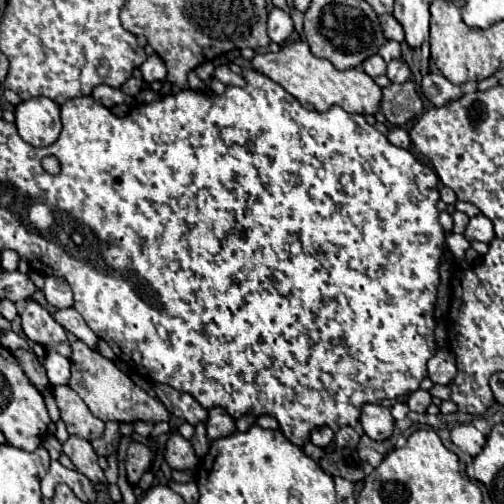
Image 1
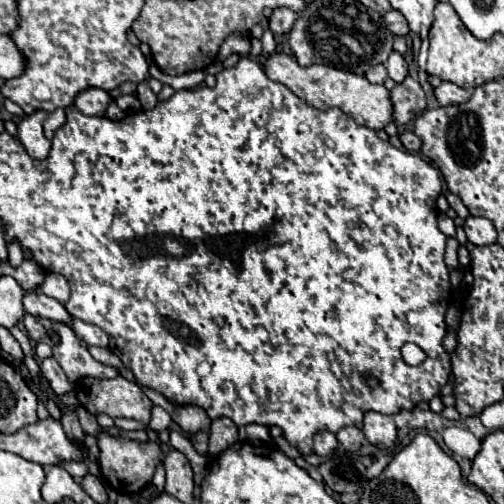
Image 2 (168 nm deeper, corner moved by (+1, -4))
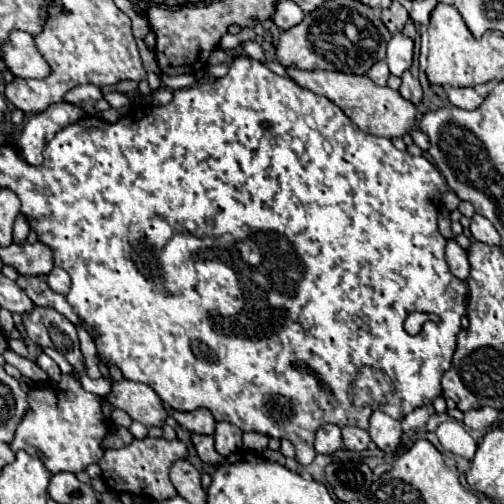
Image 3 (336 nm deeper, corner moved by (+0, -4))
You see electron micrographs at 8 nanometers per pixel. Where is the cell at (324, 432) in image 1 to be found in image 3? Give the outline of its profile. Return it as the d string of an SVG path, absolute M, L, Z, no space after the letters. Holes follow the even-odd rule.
M322 424L316 432L314 448L318 454L334 454L338 448L342 448L342 434L336 424Z

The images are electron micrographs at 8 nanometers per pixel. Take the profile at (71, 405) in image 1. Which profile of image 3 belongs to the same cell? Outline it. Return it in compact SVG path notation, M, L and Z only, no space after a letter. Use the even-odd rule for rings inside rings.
M146 438L146 440L132 440L128 446L122 446L118 450L106 450L98 466L102 468L104 482L112 490L132 492L136 496L144 496L160 502L178 494L168 478L168 472L176 460L182 460L186 456L188 456L188 448L180 440L168 442L164 438Z

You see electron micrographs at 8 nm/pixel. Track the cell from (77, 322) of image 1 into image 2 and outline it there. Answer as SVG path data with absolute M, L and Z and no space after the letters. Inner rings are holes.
M27 292L25 298L23 298L23 306L33 316L41 316L41 318L47 318L47 320L55 320L55 322L61 322L61 324L67 324L67 326L71 326L71 322L73 322L73 318L65 310L65 306L59 304L57 300L49 298L49 296L45 296L45 294Z

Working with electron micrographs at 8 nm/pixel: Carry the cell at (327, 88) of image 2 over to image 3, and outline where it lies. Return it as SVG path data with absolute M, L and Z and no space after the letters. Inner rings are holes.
M288 68L290 78L312 90L314 94L326 96L336 106L342 108L342 112L364 132L384 138L402 138L404 134L410 134L414 122L416 122L416 106L400 96L398 90L392 90L388 86L376 86L368 76L356 76L356 74L342 74L342 72L326 72L326 70L314 70L304 72L296 68Z

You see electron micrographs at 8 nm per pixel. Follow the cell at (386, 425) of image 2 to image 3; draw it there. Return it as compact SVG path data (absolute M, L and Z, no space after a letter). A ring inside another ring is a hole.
M376 410L370 418L370 438L372 442L386 454L394 454L398 444L400 444L400 436L402 436L402 428L400 422L390 418L388 414Z

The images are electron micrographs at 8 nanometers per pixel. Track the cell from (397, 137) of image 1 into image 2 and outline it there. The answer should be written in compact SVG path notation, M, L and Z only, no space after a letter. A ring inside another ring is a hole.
M405 130L405 132L401 132L401 134L399 134L399 138L401 138L401 142L403 142L405 150L409 150L409 152L419 152L419 148L421 148L421 140L419 140L413 132Z

